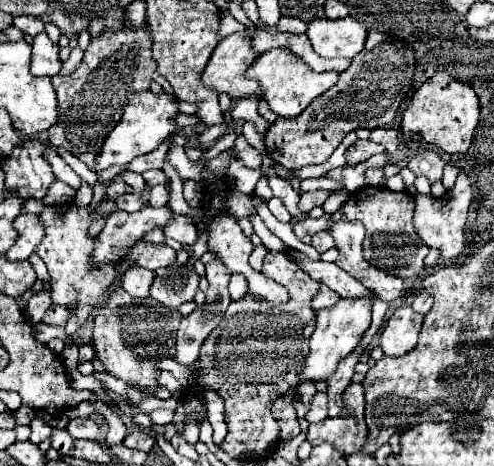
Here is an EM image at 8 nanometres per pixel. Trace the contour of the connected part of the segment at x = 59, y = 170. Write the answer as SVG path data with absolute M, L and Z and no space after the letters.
M48 149L48 151L44 151L44 159L48 159L48 163L50 163L50 167L52 167L52 171L56 173L56 177L60 179L60 181L64 181L64 183L68 183L70 187L74 187L74 189L78 189L80 187L80 183L82 183L82 179L62 161L62 157L54 151L54 149Z

